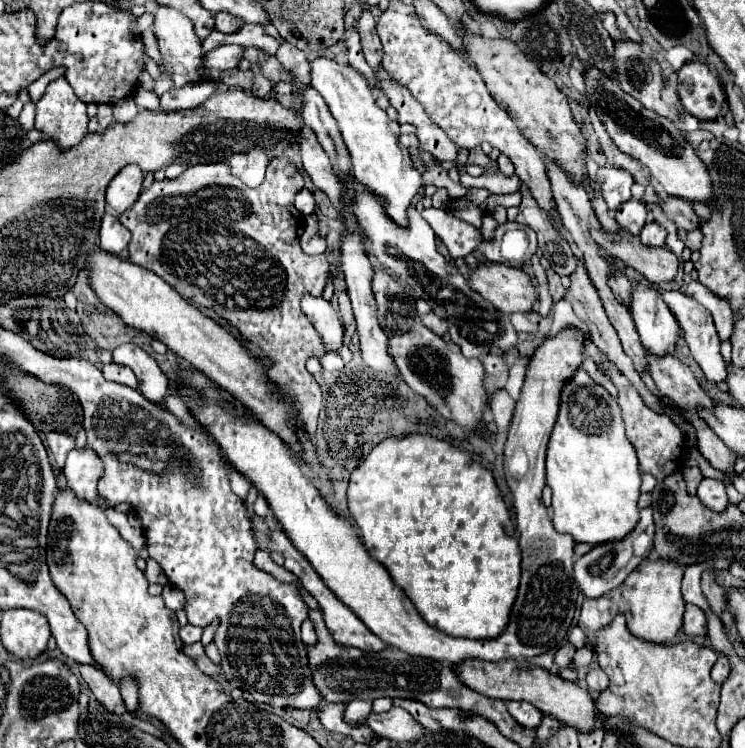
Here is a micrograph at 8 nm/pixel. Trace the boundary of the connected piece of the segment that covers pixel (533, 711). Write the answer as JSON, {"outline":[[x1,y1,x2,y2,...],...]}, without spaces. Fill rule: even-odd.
{"outline":[[507,702,507,710,525,728,537,728,543,720,543,714,527,702]]}

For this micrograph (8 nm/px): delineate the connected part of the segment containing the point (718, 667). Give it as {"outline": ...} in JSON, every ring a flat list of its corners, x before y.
{"outline":[[721,656,721,658,715,662,715,666,713,666,713,670,711,670,711,676,713,676,713,680,715,680,717,684,723,684,723,682,725,682,725,678,729,676,729,660,727,660,725,656]]}

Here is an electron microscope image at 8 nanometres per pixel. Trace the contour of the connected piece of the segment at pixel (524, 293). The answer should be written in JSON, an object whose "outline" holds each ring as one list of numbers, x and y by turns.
{"outline":[[493,262,479,264,469,270,467,284,503,314,529,312,535,302,535,288,521,268]]}

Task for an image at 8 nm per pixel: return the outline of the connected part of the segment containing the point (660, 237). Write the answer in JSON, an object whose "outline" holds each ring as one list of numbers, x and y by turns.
{"outline":[[647,222,645,224,645,230,641,230,641,242,645,246,651,246,651,248,659,248,659,246,665,246,665,230,655,224,655,222]]}

